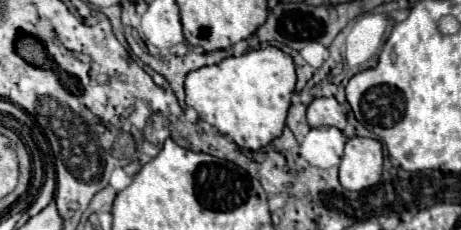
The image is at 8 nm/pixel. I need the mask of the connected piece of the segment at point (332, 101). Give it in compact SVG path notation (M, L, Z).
M314 98L306 110L306 120L312 128L318 126L336 126L344 130L346 126L346 116L336 102L336 98Z

